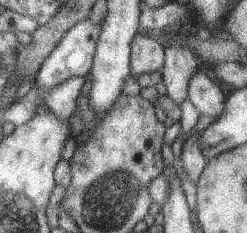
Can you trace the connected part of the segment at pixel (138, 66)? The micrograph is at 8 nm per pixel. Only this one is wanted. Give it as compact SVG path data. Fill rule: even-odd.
M138 34L131 44L129 69L133 76L147 76L159 71L165 63L165 48L159 40Z

